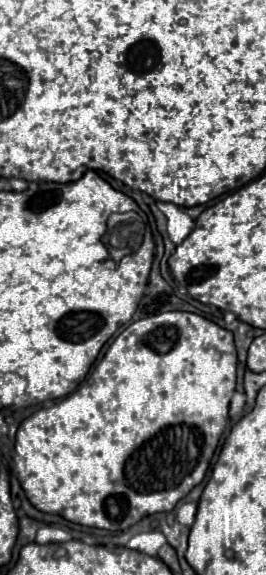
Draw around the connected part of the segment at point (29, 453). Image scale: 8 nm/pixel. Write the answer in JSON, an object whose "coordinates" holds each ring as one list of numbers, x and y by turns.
{"coordinates":[[168,311,168,313,158,313,152,317,134,321,114,339,104,359,96,365,92,375,88,375,82,387,78,387,72,395,52,403,48,409,42,409,40,413,20,423,16,433,16,461,18,461,18,477,28,501,44,513,54,513,54,515,60,513,72,523,110,529,110,531,124,531,146,515,172,511,176,503,182,497,186,497,190,489,204,479,210,467,210,461,214,457,214,451,220,443,220,437,224,433,224,427,228,421,228,403,232,399,234,389,236,389,236,347,234,347,232,333,228,329,222,329,220,325,216,325,214,321,208,321,202,315,186,313,186,311]]}

